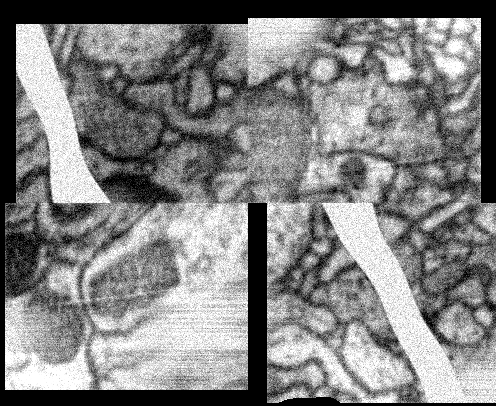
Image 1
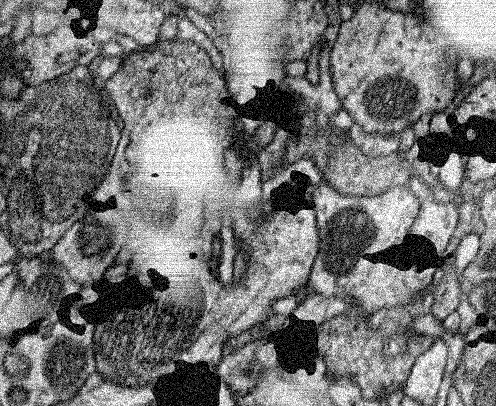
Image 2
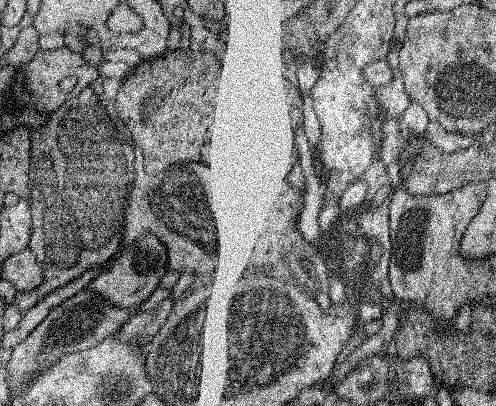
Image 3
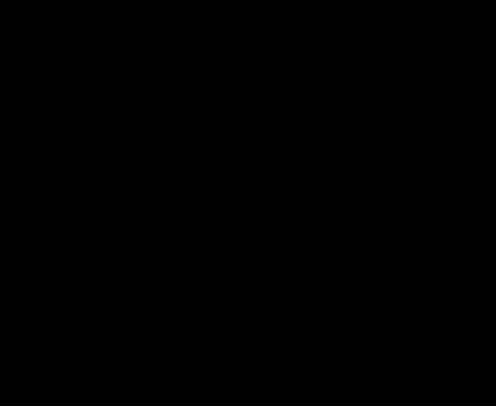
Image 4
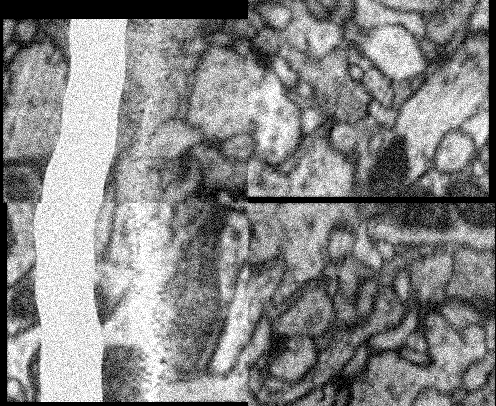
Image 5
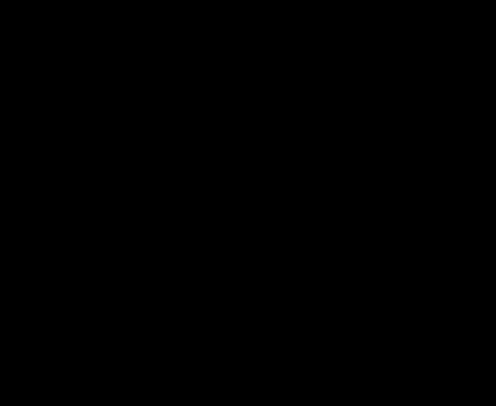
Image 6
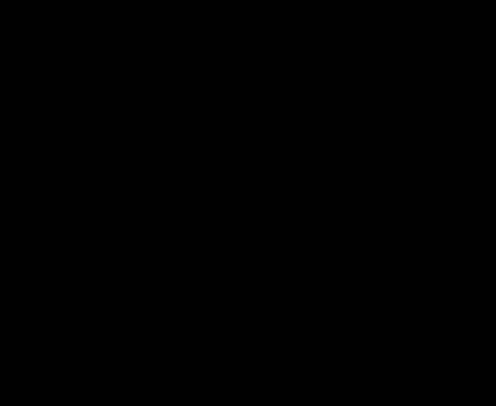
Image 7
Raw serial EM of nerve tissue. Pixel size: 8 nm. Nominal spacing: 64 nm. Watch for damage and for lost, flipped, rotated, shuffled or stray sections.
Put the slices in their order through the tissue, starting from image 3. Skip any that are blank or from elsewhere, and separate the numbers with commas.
3, 2, 1, 5

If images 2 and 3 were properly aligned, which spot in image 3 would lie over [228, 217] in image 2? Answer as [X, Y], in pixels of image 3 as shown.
[310, 227]

